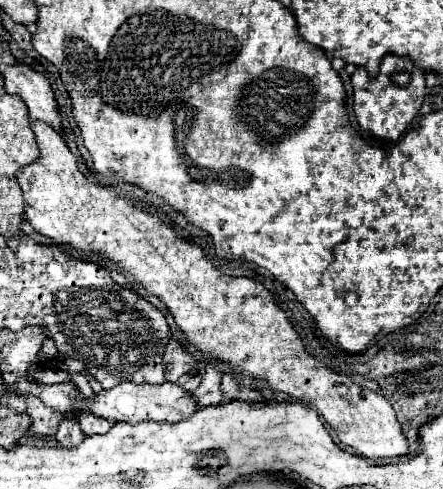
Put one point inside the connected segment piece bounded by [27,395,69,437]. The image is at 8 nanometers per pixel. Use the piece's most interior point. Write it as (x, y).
(45, 421)

